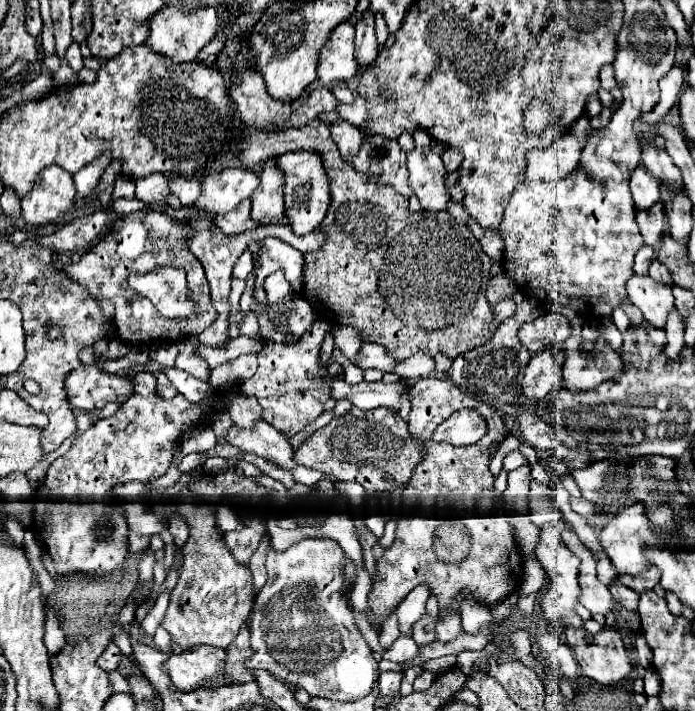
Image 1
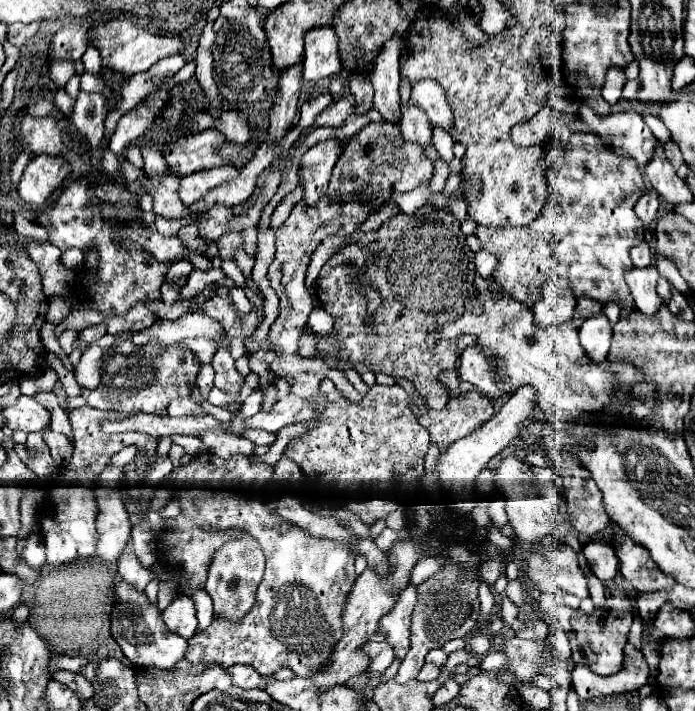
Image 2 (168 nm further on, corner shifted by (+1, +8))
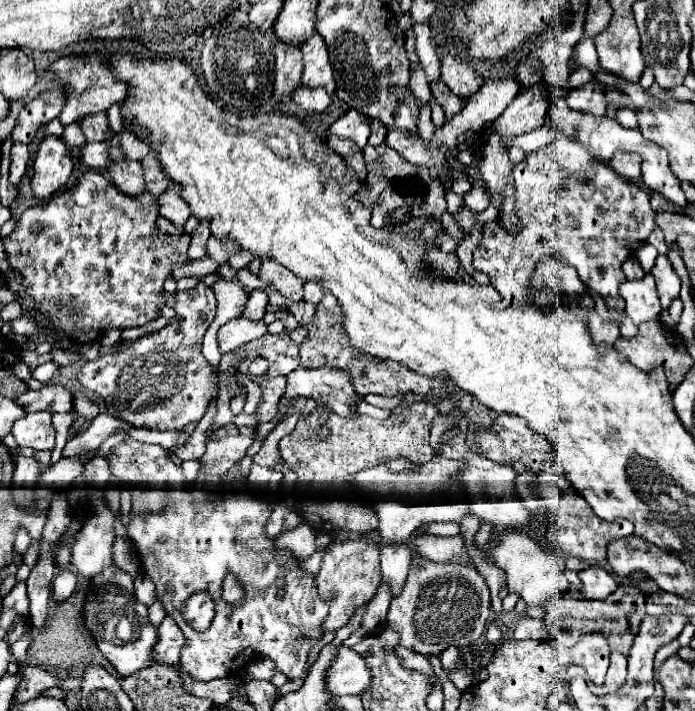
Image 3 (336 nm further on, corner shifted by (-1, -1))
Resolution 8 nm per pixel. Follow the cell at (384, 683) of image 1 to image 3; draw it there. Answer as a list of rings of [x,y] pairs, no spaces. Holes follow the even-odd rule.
[[[450,560],[450,562],[412,562],[410,572],[406,578],[406,584],[398,596],[392,598],[390,610],[388,610],[388,626],[400,636],[400,644],[406,648],[412,648],[414,652],[420,652],[424,656],[428,654],[440,654],[448,646],[468,646],[476,642],[486,628],[486,620],[490,616],[490,590],[484,582],[484,578],[476,572],[474,566],[464,564],[460,560]]]

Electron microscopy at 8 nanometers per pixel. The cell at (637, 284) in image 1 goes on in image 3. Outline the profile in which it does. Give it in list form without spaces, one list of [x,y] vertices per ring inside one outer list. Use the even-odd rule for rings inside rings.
[[[652,274],[644,276],[642,280],[626,280],[620,284],[620,296],[626,300],[624,312],[632,318],[636,326],[642,322],[658,320],[660,314],[660,300],[656,294]]]

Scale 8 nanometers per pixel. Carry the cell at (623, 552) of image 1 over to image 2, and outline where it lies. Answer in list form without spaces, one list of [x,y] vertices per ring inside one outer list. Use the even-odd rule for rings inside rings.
[[[592,539],[584,545],[584,557],[590,565],[590,569],[594,571],[594,575],[602,581],[608,581],[612,577],[618,575],[618,555],[616,555],[616,547],[610,539]]]

